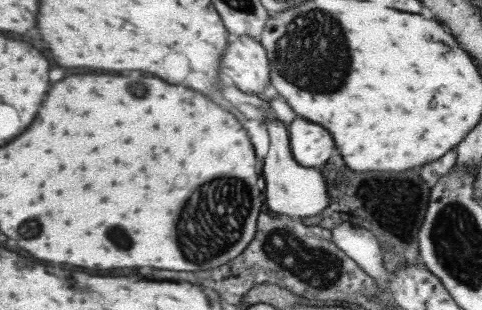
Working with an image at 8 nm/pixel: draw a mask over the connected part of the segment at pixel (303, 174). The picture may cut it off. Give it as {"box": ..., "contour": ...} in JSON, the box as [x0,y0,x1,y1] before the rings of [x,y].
{"box":[261,116,328,220],"contour":[[[276,116],[266,119],[263,123],[269,136],[264,168],[261,171],[262,178],[266,182],[264,188],[266,208],[280,216],[284,214],[296,220],[300,220],[301,217],[317,216],[324,206],[328,206],[326,181],[322,180],[320,168],[302,167],[292,158],[287,127],[276,119]]]}

